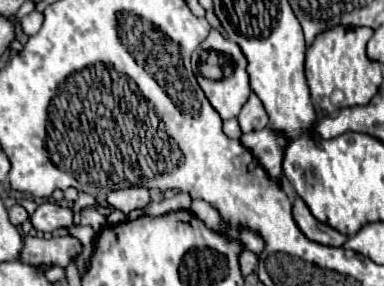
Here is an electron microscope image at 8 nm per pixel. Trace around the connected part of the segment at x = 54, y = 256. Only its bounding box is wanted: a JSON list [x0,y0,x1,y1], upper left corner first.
[20,236,82,268]

